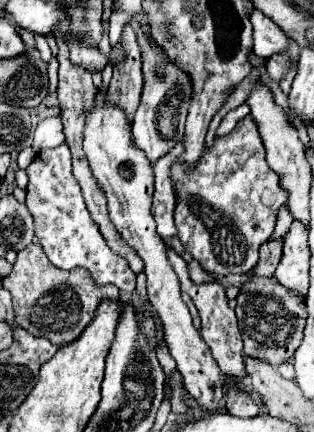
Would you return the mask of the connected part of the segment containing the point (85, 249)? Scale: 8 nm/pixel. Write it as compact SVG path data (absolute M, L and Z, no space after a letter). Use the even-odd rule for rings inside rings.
M67 144L39 152L27 166L27 208L35 218L35 236L41 238L43 250L49 260L63 270L83 266L91 272L97 284L115 284L121 292L135 290L135 274L125 258L117 256L101 236L95 220L91 218L81 188L73 176L71 152Z

